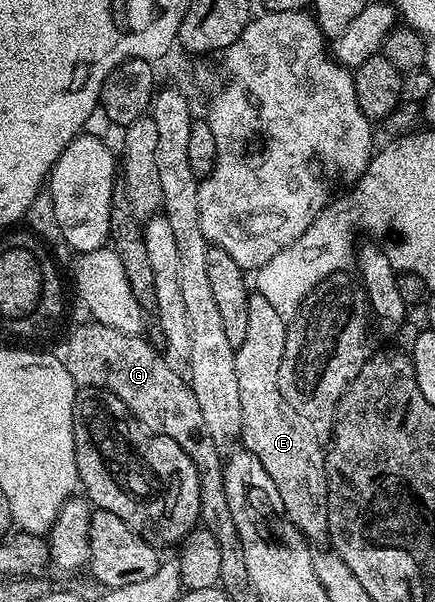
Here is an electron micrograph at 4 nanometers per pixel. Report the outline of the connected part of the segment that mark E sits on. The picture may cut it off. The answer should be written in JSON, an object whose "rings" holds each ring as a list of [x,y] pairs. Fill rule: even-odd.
{"rings":[[[254,294],[248,302],[248,334],[244,342],[236,349],[236,382],[240,386],[240,410],[242,411],[242,434],[240,437],[245,451],[260,458],[260,466],[268,470],[268,478],[276,482],[276,490],[280,490],[280,498],[284,502],[285,519],[298,527],[298,531],[307,538],[325,541],[328,530],[328,510],[326,509],[326,452],[317,436],[310,430],[310,425],[297,416],[284,402],[280,394],[280,358],[284,358],[284,338],[287,321],[276,314],[264,297]]]}

